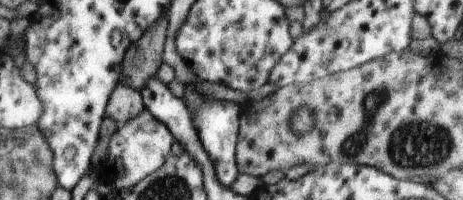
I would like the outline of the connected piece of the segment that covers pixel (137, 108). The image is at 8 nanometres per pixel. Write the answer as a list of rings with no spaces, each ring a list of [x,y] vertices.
[[[119,82],[109,96],[106,116],[113,118],[118,125],[137,117],[145,110],[141,92],[126,83]]]

